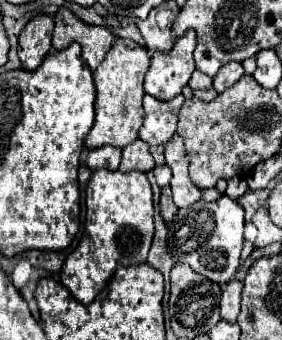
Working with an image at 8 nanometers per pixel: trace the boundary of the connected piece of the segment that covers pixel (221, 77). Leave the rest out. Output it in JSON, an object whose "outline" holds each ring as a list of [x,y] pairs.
{"outline":[[[229,62],[229,64],[225,64],[225,66],[213,76],[213,88],[215,88],[217,92],[223,92],[225,88],[233,86],[241,76],[243,76],[243,66],[241,66],[241,62]]]}

